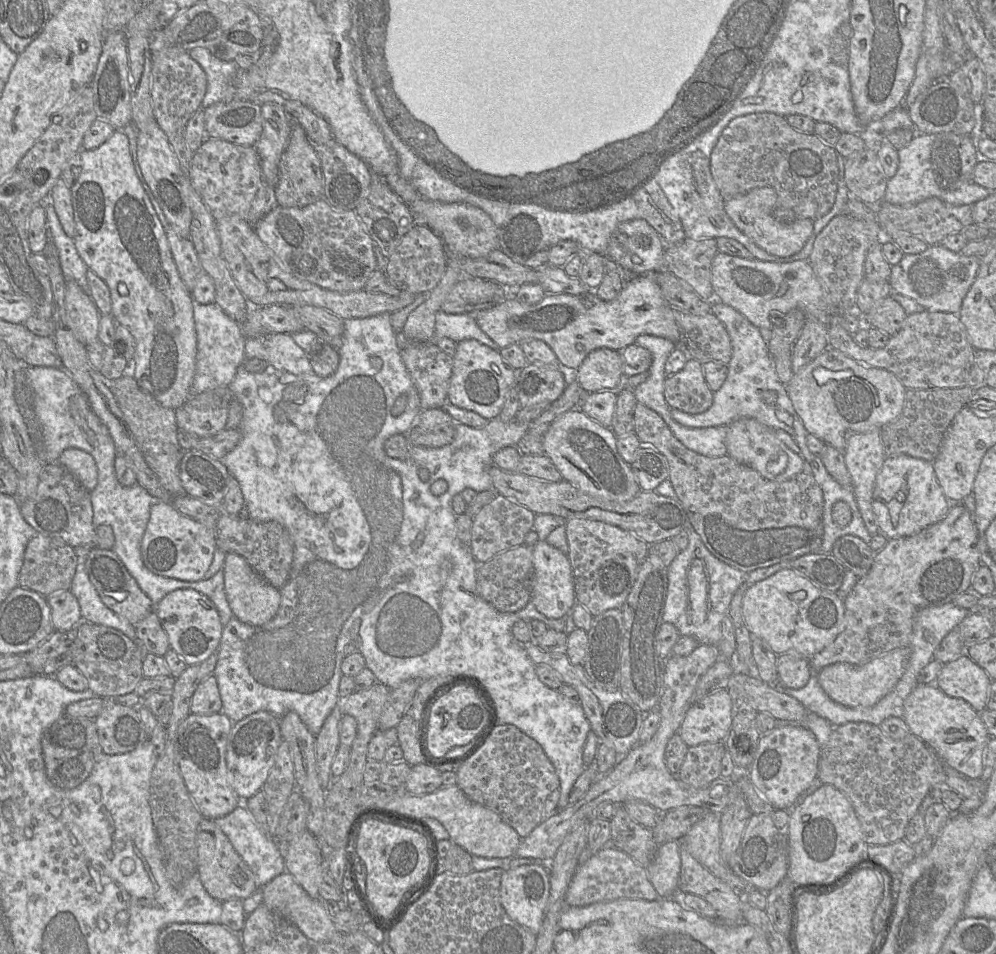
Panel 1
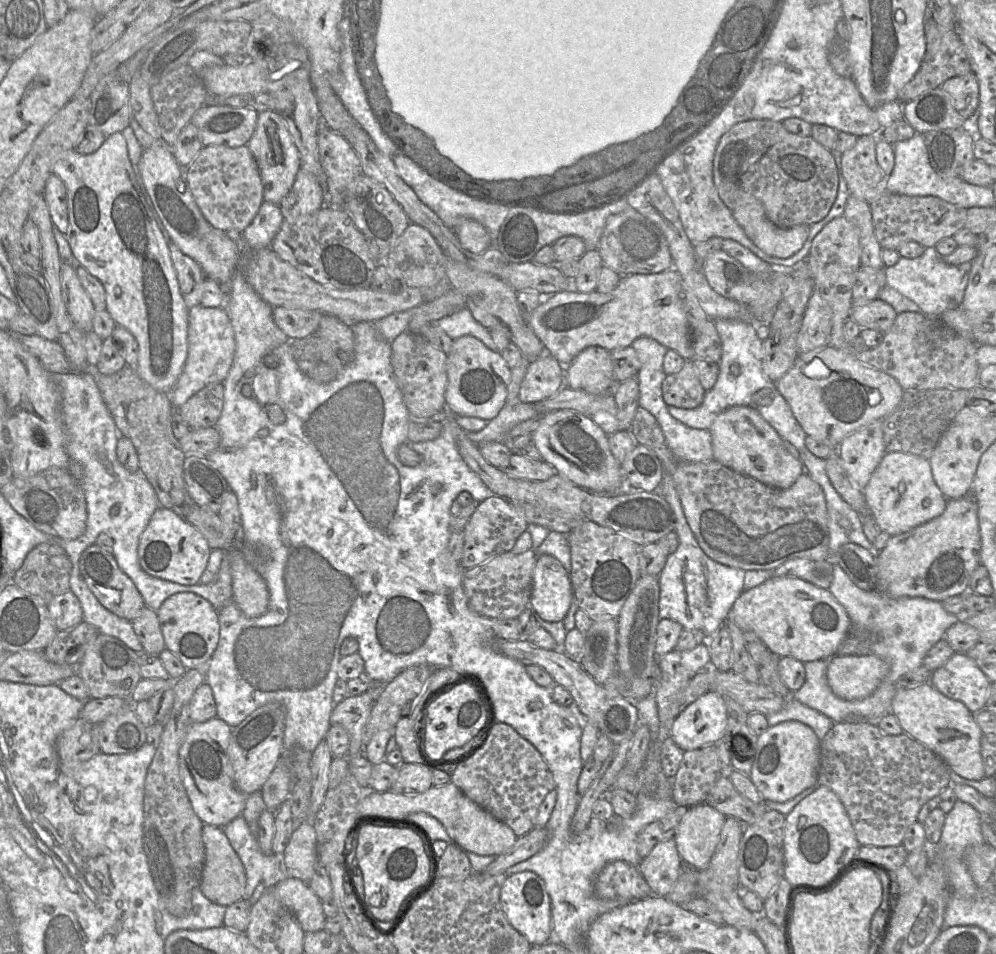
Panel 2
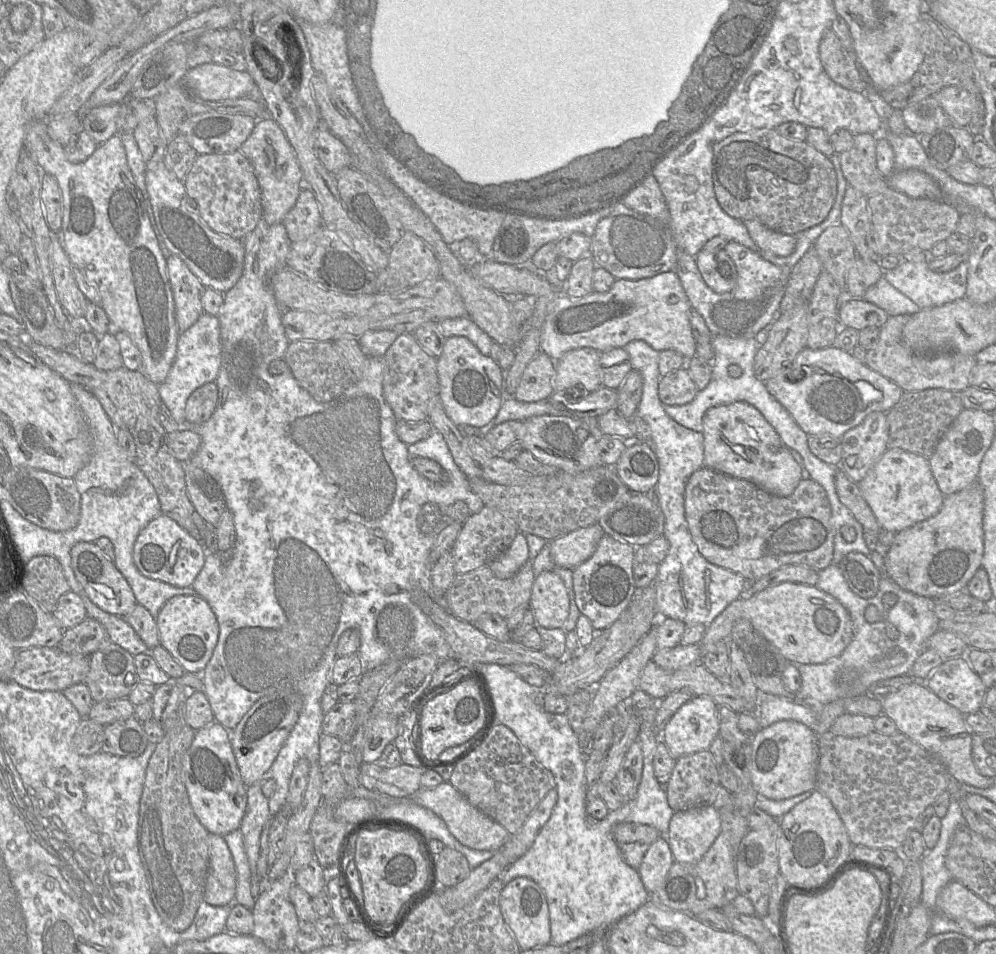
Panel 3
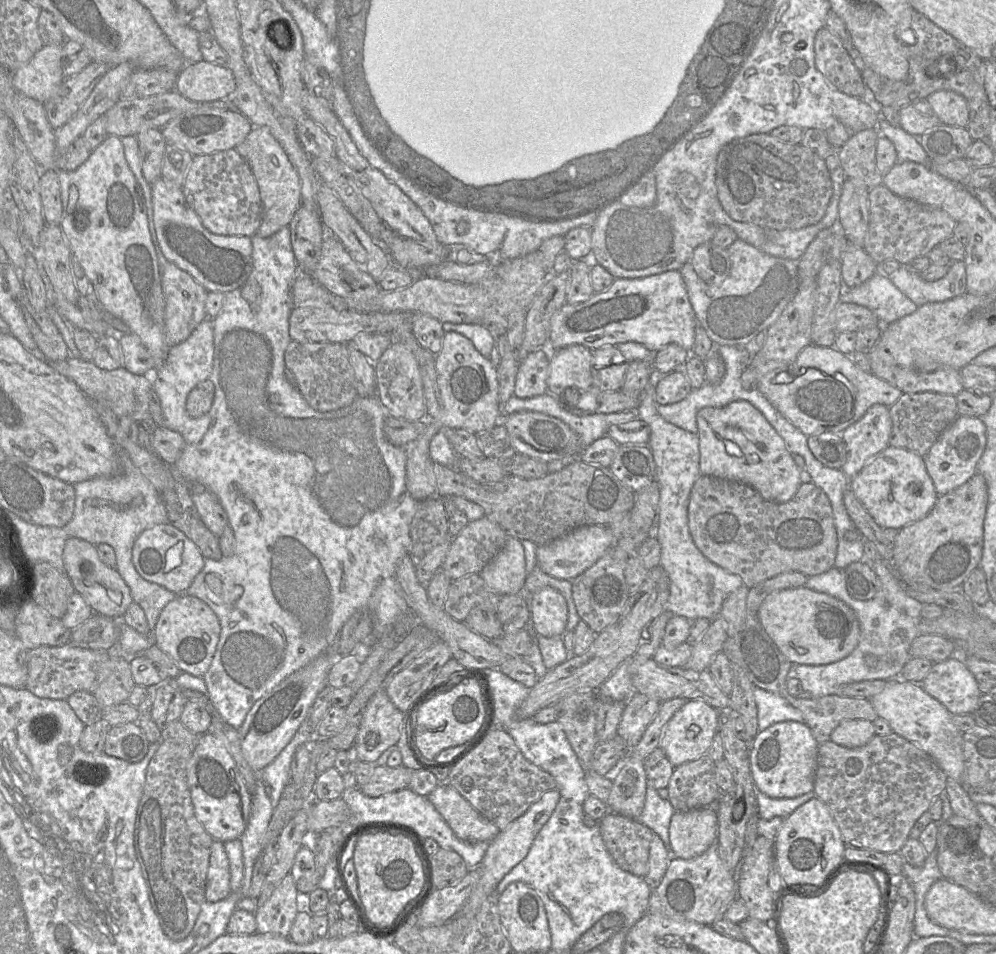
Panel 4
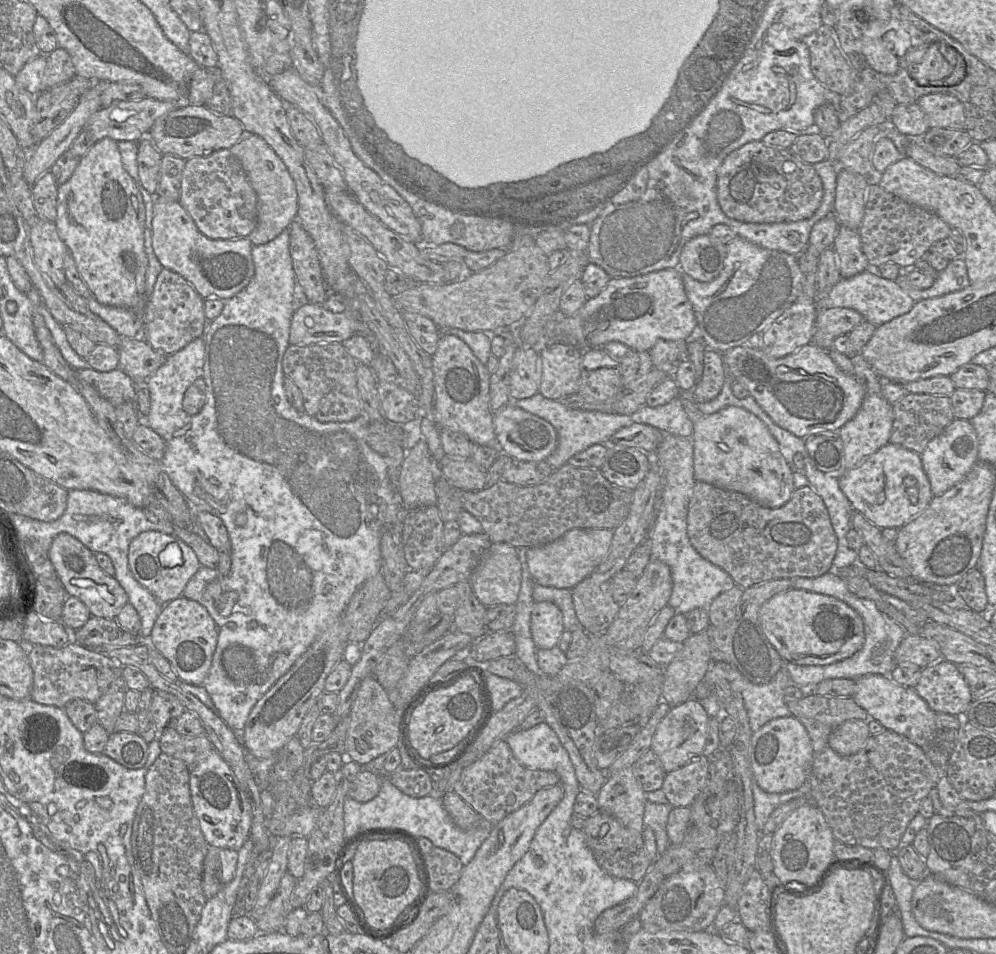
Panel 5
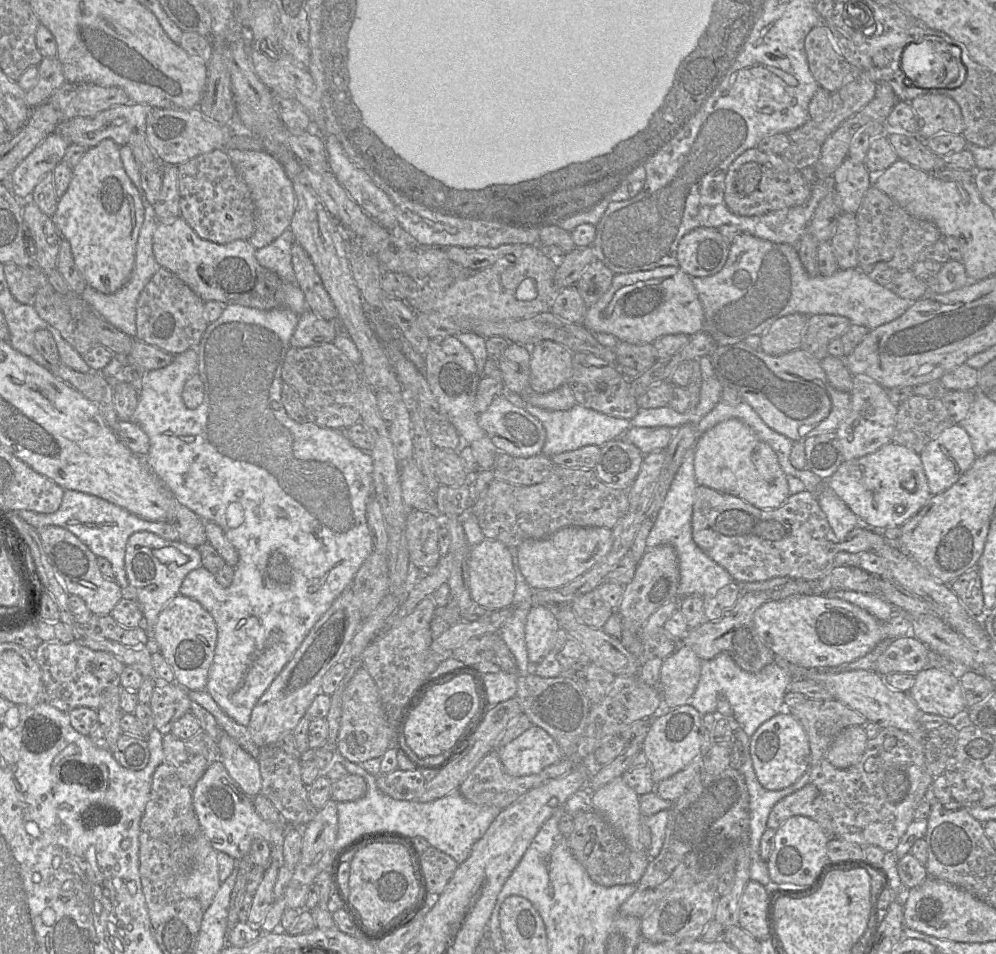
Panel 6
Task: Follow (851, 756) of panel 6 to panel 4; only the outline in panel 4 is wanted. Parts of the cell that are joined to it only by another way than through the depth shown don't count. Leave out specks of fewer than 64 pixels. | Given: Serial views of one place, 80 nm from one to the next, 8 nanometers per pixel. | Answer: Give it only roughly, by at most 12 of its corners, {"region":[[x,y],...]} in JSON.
{"region":[[842,720],[830,740],[846,748],[865,745],[872,721]]}

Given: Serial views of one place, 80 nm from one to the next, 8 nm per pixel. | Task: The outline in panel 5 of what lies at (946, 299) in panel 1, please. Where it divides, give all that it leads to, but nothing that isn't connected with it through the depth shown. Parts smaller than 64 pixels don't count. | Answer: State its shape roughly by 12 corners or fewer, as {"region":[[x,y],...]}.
{"region":[[963,257],[949,261],[926,289],[905,292],[916,302],[970,285]]}

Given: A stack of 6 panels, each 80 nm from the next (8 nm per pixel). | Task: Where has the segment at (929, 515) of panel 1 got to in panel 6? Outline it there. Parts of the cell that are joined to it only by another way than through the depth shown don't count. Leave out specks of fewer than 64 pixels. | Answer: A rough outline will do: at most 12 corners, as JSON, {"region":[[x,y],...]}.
{"region":[[892,441],[824,481],[878,531],[932,496],[919,453]]}

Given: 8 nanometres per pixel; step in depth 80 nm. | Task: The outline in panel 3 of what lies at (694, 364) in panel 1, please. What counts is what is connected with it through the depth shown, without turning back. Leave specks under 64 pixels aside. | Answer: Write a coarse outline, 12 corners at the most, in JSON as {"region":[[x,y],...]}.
{"region":[[685,366],[661,376],[665,405],[691,402],[698,389]]}

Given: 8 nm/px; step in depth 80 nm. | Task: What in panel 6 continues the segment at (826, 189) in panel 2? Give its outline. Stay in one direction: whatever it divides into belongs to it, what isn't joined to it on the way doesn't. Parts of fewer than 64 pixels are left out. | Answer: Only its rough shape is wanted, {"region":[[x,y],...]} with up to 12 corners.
{"region":[[756,147],[725,177],[725,203],[759,216],[807,202],[810,184]]}

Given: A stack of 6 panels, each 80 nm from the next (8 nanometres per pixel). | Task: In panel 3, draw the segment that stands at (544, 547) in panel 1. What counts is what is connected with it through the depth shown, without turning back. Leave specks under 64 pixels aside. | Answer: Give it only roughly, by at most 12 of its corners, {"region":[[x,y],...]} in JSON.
{"region":[[552,570],[534,579],[530,606],[544,628],[563,628],[569,595]]}

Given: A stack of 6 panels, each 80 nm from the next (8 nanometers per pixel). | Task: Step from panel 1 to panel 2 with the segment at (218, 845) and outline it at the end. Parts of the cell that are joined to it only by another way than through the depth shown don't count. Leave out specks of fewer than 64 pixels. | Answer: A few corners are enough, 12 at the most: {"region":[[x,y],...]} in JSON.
{"region":[[204,824],[200,889],[225,907],[242,900],[244,866],[223,829]]}

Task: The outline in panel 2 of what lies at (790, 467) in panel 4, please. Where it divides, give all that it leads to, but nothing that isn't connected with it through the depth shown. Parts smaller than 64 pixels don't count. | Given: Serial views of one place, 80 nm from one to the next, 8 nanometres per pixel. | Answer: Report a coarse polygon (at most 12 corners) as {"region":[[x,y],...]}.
{"region":[[754,408],[720,412],[713,460],[786,489],[803,463]]}

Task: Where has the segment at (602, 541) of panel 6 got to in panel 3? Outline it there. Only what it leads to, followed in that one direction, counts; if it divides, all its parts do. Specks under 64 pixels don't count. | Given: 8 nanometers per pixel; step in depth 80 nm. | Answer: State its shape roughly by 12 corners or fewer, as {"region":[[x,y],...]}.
{"region":[[594,524],[548,541],[555,567],[573,570],[603,535]]}

